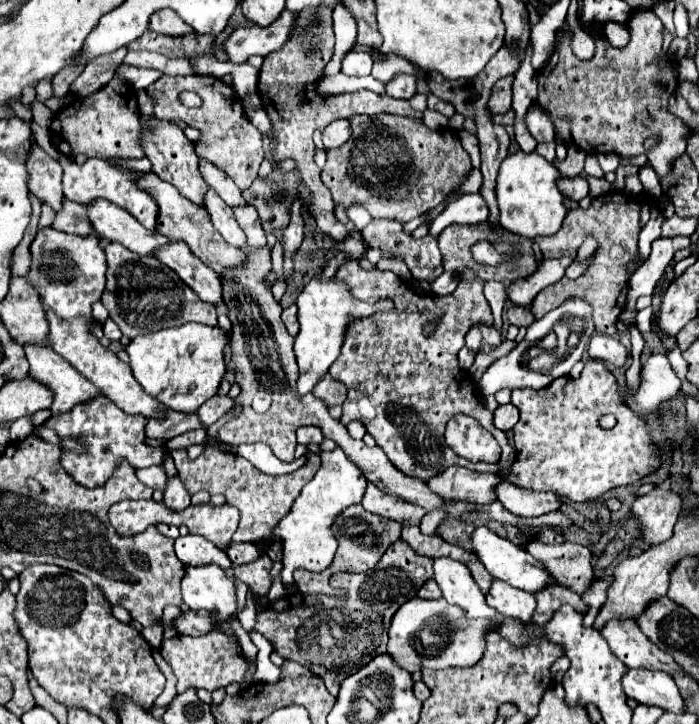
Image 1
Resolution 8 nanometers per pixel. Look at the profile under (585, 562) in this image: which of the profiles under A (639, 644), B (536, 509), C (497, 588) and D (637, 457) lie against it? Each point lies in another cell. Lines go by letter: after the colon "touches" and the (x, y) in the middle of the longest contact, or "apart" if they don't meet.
A: apart
B: apart
C: apart
D: apart

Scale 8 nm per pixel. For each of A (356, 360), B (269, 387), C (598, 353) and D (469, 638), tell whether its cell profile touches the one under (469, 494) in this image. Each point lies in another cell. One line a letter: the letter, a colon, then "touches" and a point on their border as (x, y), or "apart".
A: touches (464, 466)
B: touches (454, 500)
C: apart
D: apart

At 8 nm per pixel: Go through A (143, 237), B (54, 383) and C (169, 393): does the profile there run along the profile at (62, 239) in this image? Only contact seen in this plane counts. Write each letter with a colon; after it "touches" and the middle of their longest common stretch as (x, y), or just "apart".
A: touches (98, 237)
B: touches (74, 368)
C: touches (142, 387)

